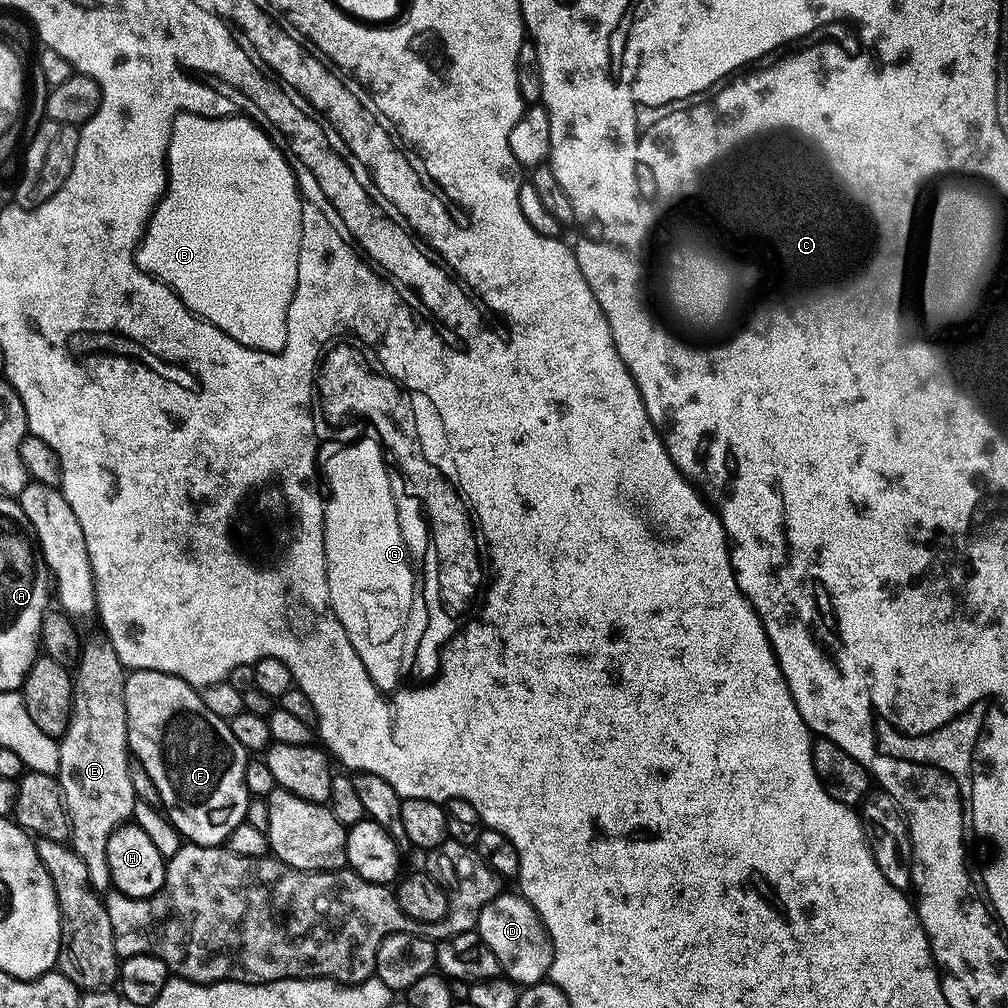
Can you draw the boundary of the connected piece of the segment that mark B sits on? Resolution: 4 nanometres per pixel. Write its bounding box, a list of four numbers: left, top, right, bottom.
[136,112,305,352]

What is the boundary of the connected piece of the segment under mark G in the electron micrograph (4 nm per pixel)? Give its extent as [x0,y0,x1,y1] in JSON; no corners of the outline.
[324,447,424,694]

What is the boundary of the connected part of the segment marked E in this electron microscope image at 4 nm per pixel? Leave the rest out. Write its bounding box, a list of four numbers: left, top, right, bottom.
[58,630,137,890]

